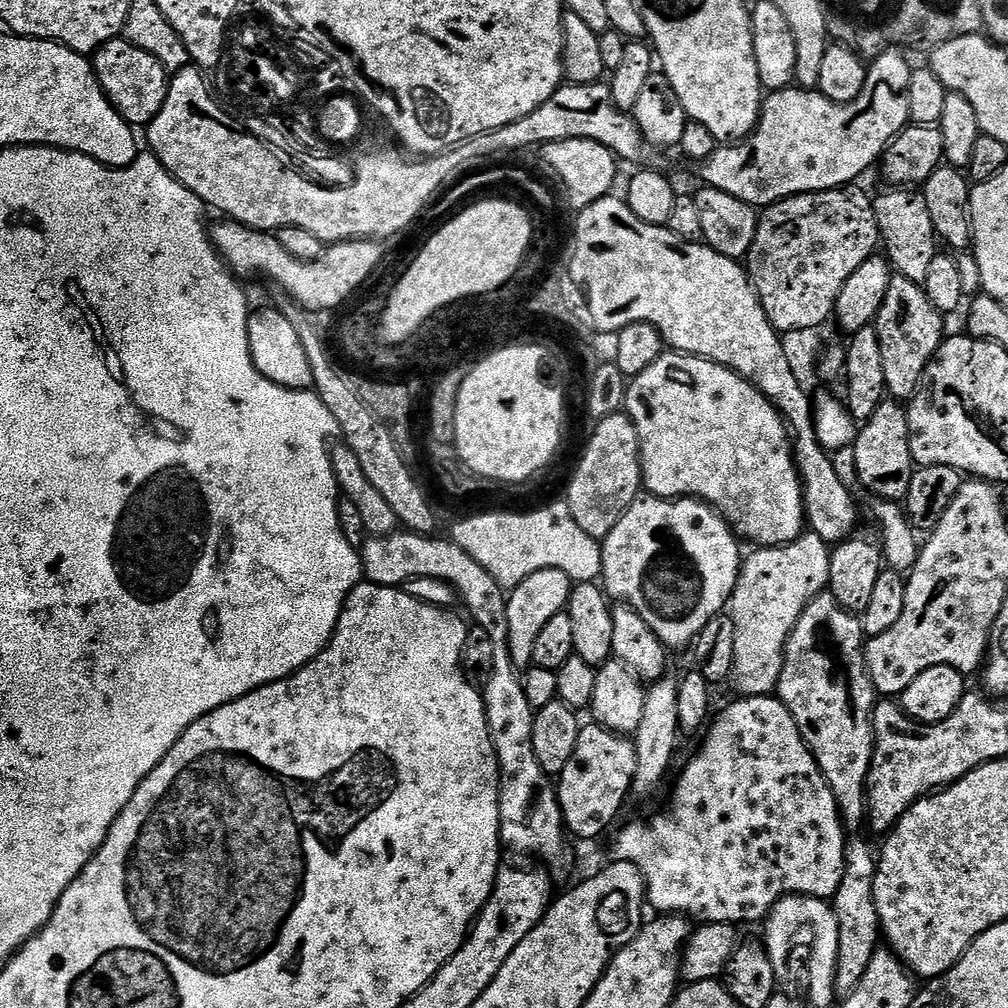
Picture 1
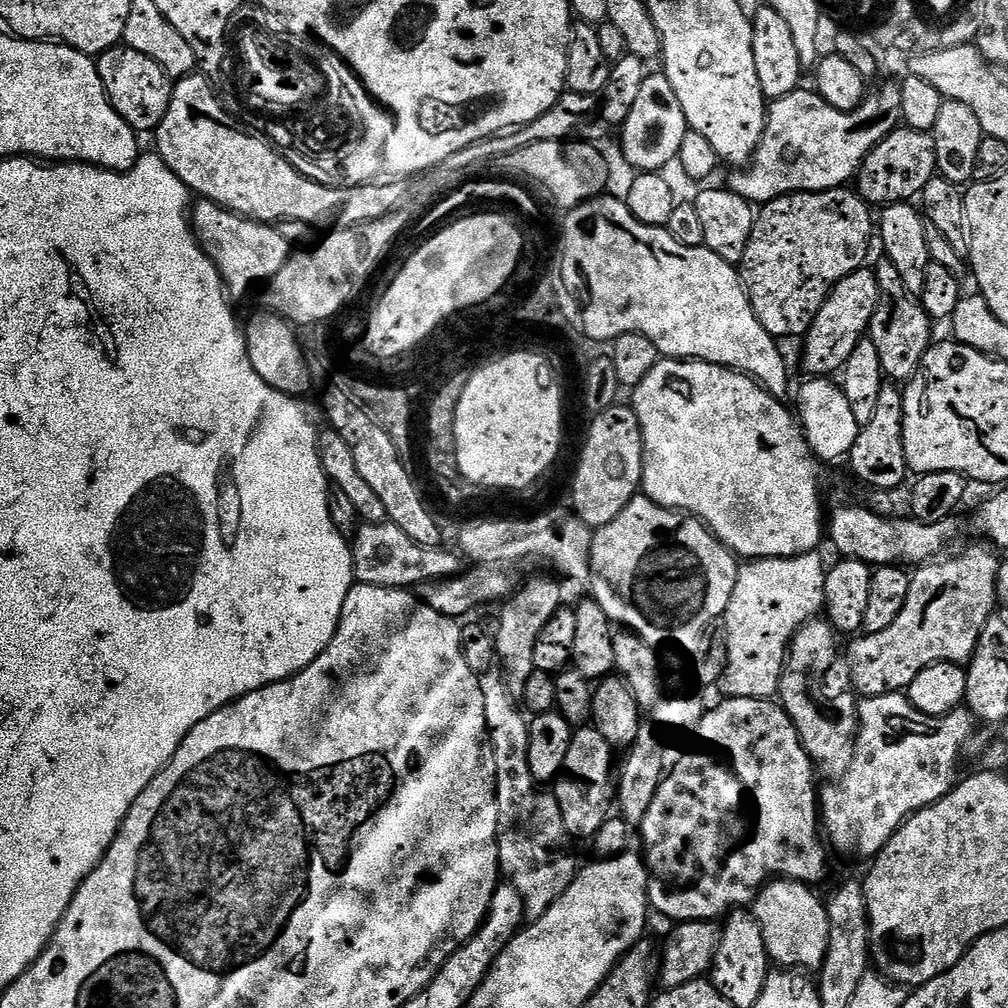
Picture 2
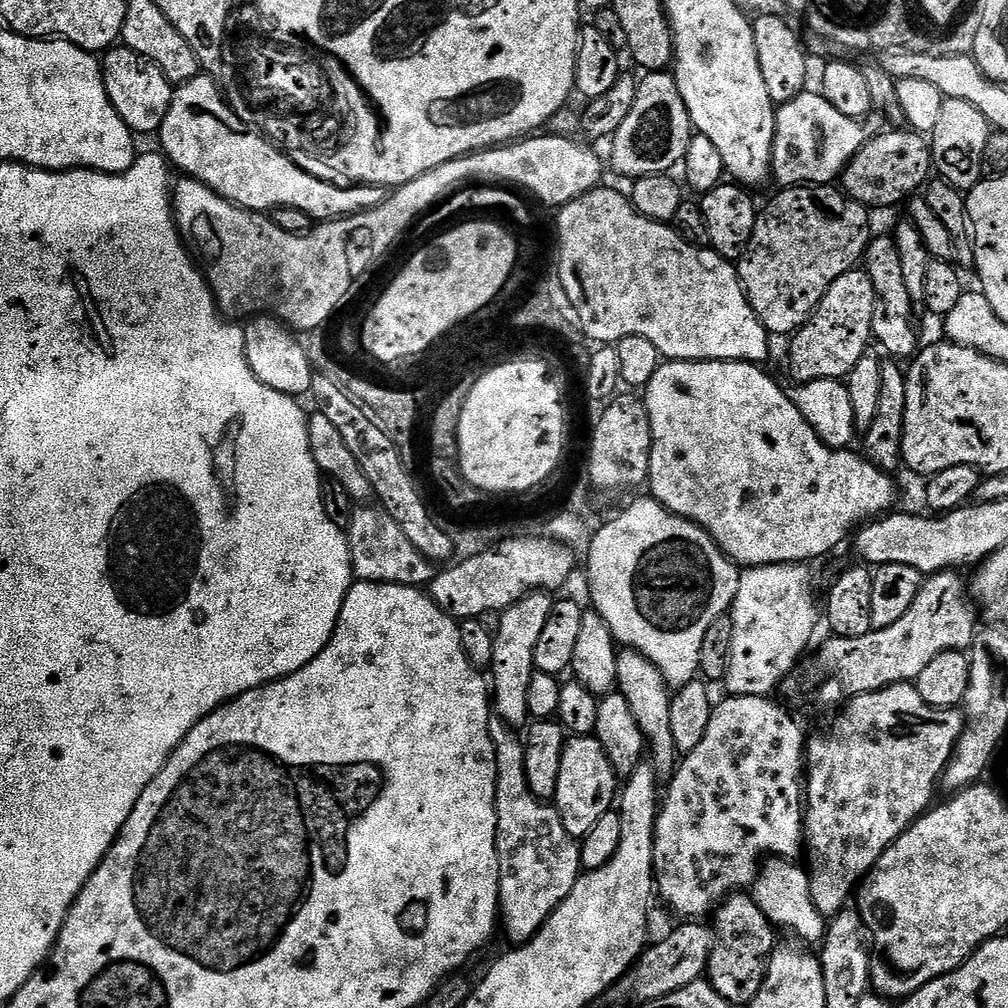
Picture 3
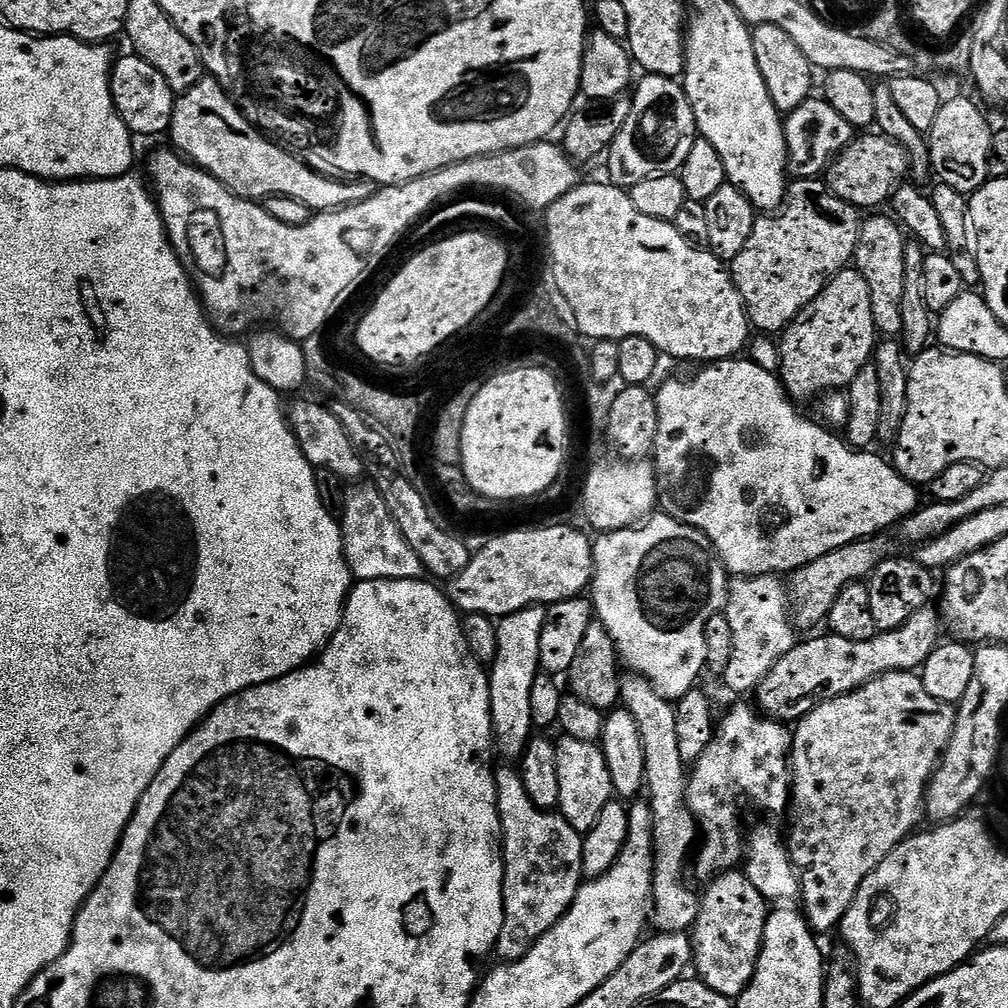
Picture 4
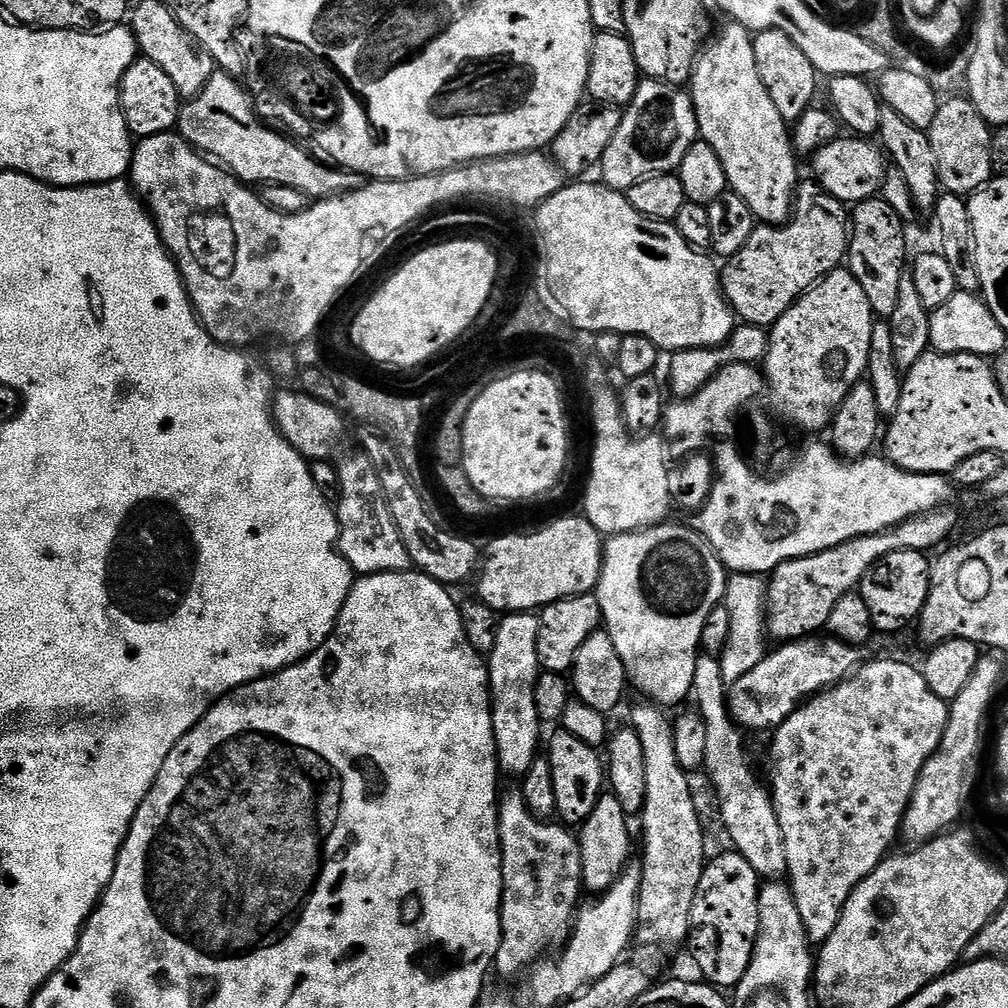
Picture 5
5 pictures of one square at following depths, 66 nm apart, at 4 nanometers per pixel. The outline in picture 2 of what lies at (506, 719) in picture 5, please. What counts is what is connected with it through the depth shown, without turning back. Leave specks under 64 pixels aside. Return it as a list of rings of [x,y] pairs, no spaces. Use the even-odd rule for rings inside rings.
[[[540,576],[537,580],[526,581],[521,588],[519,585],[512,595],[503,601],[500,625],[494,628],[498,664],[501,669],[504,667],[502,679],[507,684],[509,692],[517,698],[523,697],[526,682],[530,679],[530,674],[536,671],[534,646],[538,643],[538,633],[565,603],[564,592],[559,584],[561,581],[556,580],[547,580],[546,577]]]

